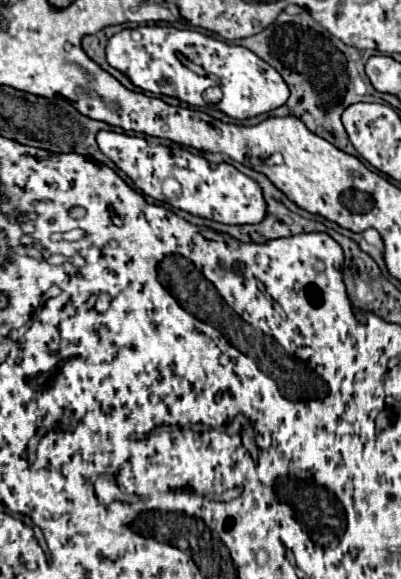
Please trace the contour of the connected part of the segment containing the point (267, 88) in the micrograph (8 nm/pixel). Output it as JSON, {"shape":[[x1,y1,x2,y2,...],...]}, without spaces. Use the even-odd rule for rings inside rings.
{"shape":[[139,25,135,29,123,29,109,37,107,47,107,63,117,71,125,73,135,87,153,95,169,95,193,107,205,107,203,91,209,87,221,87,223,99,215,105,215,109,223,111,233,119,247,119,267,111,281,107,287,97,289,89,283,77,259,59,255,53,241,45,229,45,225,41,213,39,199,31,191,29,175,29,175,27,161,27,161,25],[183,55,187,61,203,67,209,75,215,77,201,77,189,67,185,67,179,59]]}

